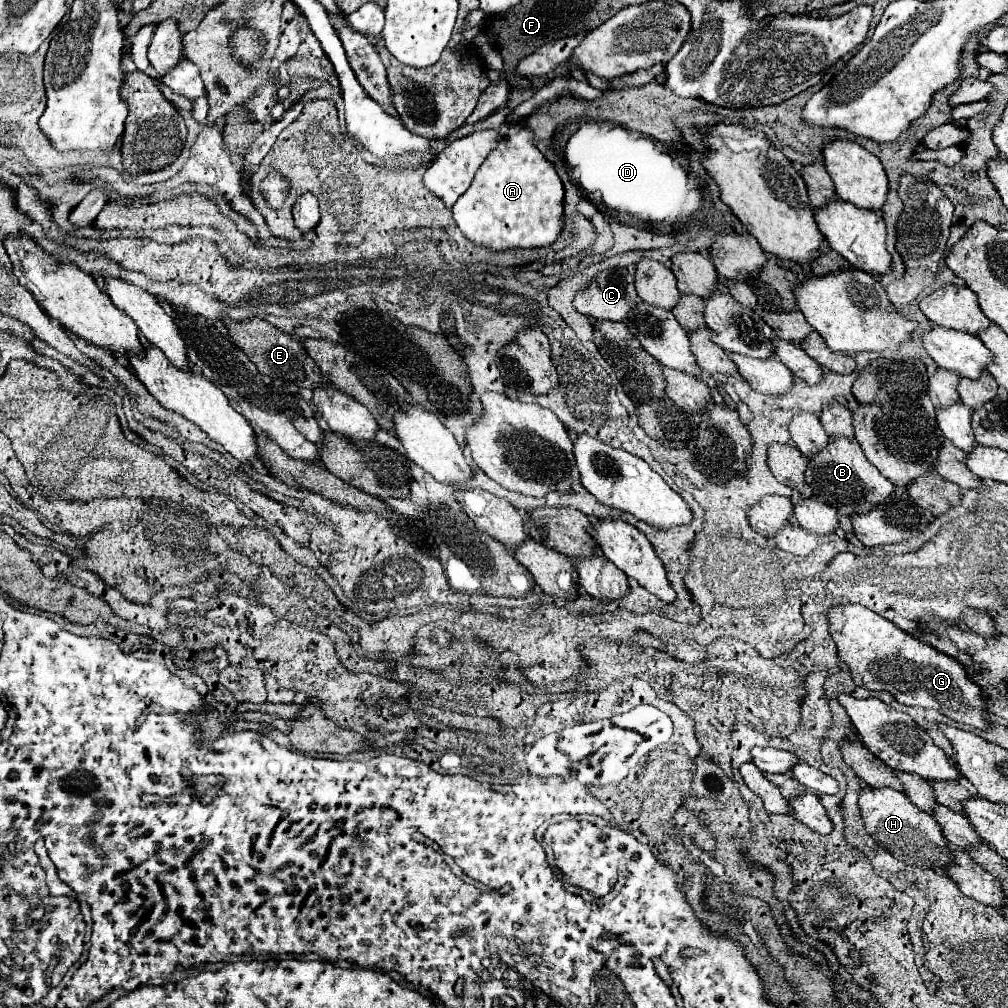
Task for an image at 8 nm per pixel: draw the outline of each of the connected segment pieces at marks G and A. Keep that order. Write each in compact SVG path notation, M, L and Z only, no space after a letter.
M862 604L834 606L826 610L826 618L838 658L848 666L856 686L868 690L886 690L898 698L900 704L934 708L956 722L986 728L986 700L982 698L980 688L968 680L964 668L956 660L920 642Z
M518 128L514 134L508 134L500 140L498 148L490 152L484 164L478 168L472 186L458 198L454 204L454 220L468 240L474 244L490 246L492 250L508 248L538 248L552 244L562 232L562 182L556 174L556 168L544 160L542 152L532 144L534 134L528 128Z

